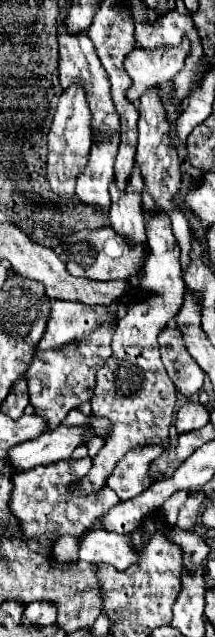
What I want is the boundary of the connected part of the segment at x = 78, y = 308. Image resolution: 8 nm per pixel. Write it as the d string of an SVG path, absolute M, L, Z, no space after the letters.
M51 302L51 314L37 350L59 350L77 338L85 338L89 330L97 330L105 318L117 318L119 308L125 302L113 302L113 306L85 306L83 302Z

